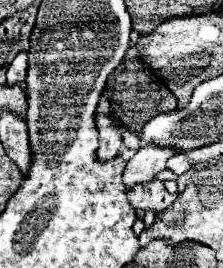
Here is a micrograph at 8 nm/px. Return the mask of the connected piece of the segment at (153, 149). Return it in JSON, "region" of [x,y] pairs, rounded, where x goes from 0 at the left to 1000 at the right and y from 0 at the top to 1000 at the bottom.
{"region":[[[655,541],[619,556],[610,578],[565,608],[556,690],[601,698],[601,690],[637,690],[700,668],[700,653],[744,631],[744,601],[780,571],[789,563],[753,549],[709,549],[709,541]]]}

